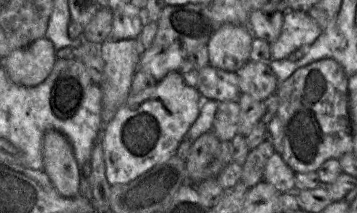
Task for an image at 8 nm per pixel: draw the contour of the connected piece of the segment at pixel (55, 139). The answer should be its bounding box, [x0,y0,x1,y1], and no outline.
[42,130,79,197]

